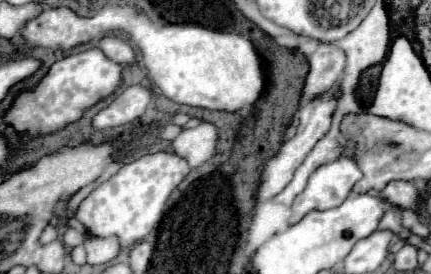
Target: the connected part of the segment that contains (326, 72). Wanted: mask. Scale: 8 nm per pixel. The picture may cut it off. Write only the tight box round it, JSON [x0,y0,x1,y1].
[301,44,343,102]

